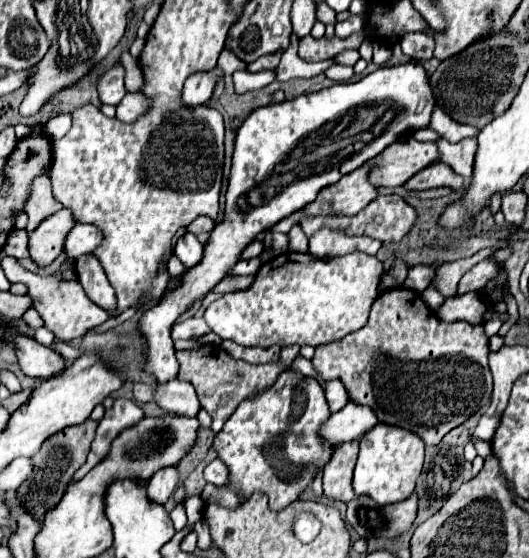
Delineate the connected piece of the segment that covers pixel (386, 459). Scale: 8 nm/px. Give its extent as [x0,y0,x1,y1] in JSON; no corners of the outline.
[352,425,424,505]

